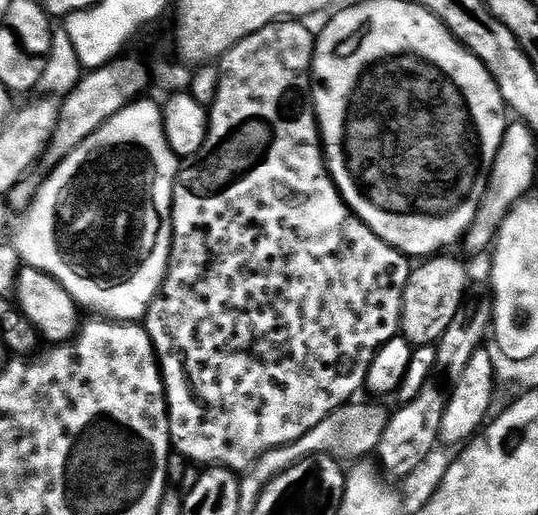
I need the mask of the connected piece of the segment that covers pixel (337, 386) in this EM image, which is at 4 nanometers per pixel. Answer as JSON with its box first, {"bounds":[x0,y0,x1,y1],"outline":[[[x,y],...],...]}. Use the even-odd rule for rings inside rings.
{"bounds":[144,20,412,472],"outline":[[[279,20],[260,28],[260,32],[252,32],[252,36],[244,36],[240,44],[232,47],[227,54],[223,54],[220,59],[219,86],[215,94],[215,100],[208,107],[208,117],[210,126],[206,129],[206,143],[202,146],[201,154],[197,155],[189,163],[187,168],[179,169],[178,178],[174,181],[174,199],[172,200],[172,212],[170,219],[174,225],[174,245],[170,251],[170,266],[166,270],[166,280],[162,283],[160,291],[161,300],[150,303],[150,312],[144,319],[144,325],[150,331],[150,337],[154,339],[154,349],[158,351],[161,361],[174,362],[179,358],[182,361],[182,370],[186,373],[186,382],[190,386],[167,385],[166,403],[170,405],[170,437],[176,443],[176,450],[186,458],[191,458],[194,462],[206,462],[202,464],[221,464],[235,472],[246,472],[257,462],[259,455],[266,450],[285,446],[286,444],[298,441],[310,430],[320,425],[326,418],[332,416],[334,412],[346,405],[353,399],[354,393],[360,391],[366,385],[368,368],[376,356],[376,352],[388,340],[399,337],[402,329],[402,301],[404,300],[404,288],[410,279],[412,262],[407,255],[401,254],[395,246],[389,246],[380,236],[376,236],[372,231],[354,215],[346,201],[342,199],[342,193],[338,190],[338,185],[330,176],[330,171],[326,168],[326,155],[322,148],[322,139],[318,128],[318,118],[314,115],[314,103],[312,101],[312,67],[314,65],[314,44],[316,41],[315,31],[310,31],[306,27],[307,23],[302,20]]]}

